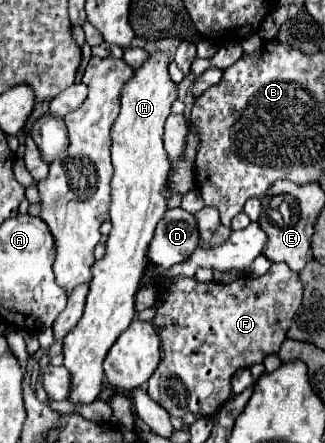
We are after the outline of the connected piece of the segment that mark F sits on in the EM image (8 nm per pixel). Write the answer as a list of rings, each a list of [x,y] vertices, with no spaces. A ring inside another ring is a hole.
[[[278,262],[278,264],[272,264],[272,268],[260,276],[260,278],[252,278],[252,276],[242,276],[230,284],[220,284],[220,282],[208,282],[208,284],[202,284],[202,282],[196,282],[194,278],[178,278],[170,284],[168,292],[162,294],[162,304],[154,316],[154,326],[158,330],[158,336],[160,336],[160,342],[162,342],[162,360],[160,360],[160,366],[156,368],[156,372],[150,376],[148,380],[148,394],[154,402],[158,402],[170,416],[184,416],[186,412],[192,412],[192,414],[198,414],[198,416],[214,416],[218,412],[218,408],[222,406],[222,402],[226,402],[230,396],[232,396],[232,376],[236,370],[240,368],[248,368],[256,362],[264,362],[264,358],[268,354],[276,354],[282,346],[282,342],[286,340],[286,332],[288,328],[292,326],[292,318],[296,316],[300,304],[302,304],[302,298],[304,298],[304,286],[302,286],[302,280],[296,272],[292,272],[286,262]]]

